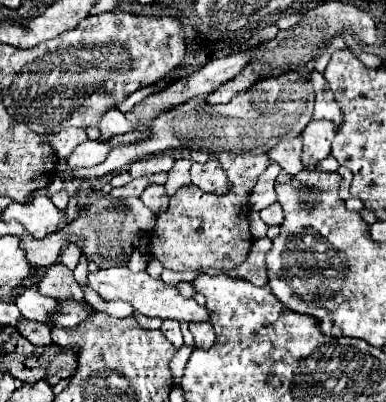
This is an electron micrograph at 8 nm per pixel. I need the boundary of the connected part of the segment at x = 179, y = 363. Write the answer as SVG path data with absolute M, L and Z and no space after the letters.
M183 346L183 348L173 356L173 360L171 360L171 372L173 372L173 378L175 378L177 384L179 384L181 378L183 378L183 370L185 370L185 364L187 364L189 356L191 356L191 348Z

